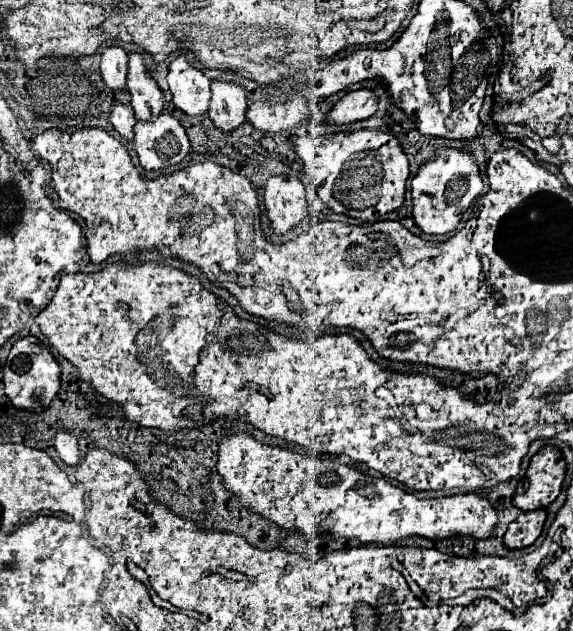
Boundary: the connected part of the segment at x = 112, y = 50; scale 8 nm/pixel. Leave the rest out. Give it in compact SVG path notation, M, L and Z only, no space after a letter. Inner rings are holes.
M113 45L107 47L101 55L101 75L103 81L107 81L107 85L111 89L123 89L125 87L125 79L127 79L127 53Z

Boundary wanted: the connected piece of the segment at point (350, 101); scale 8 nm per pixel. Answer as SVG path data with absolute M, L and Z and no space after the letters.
M367 87L355 89L349 91L345 97L341 97L341 101L331 109L325 121L331 125L345 125L359 119L367 119L377 111L377 105L379 105L379 97L375 89L367 89Z

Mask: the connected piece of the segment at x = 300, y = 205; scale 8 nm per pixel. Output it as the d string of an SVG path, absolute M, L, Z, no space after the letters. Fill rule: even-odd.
M273 175L265 185L263 203L277 235L287 233L307 213L305 187L293 175Z

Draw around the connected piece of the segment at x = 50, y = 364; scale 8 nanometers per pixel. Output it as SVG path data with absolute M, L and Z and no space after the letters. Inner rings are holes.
M21 337L13 343L7 363L3 365L5 395L17 409L45 411L59 391L59 365L49 353L49 349L37 337Z

